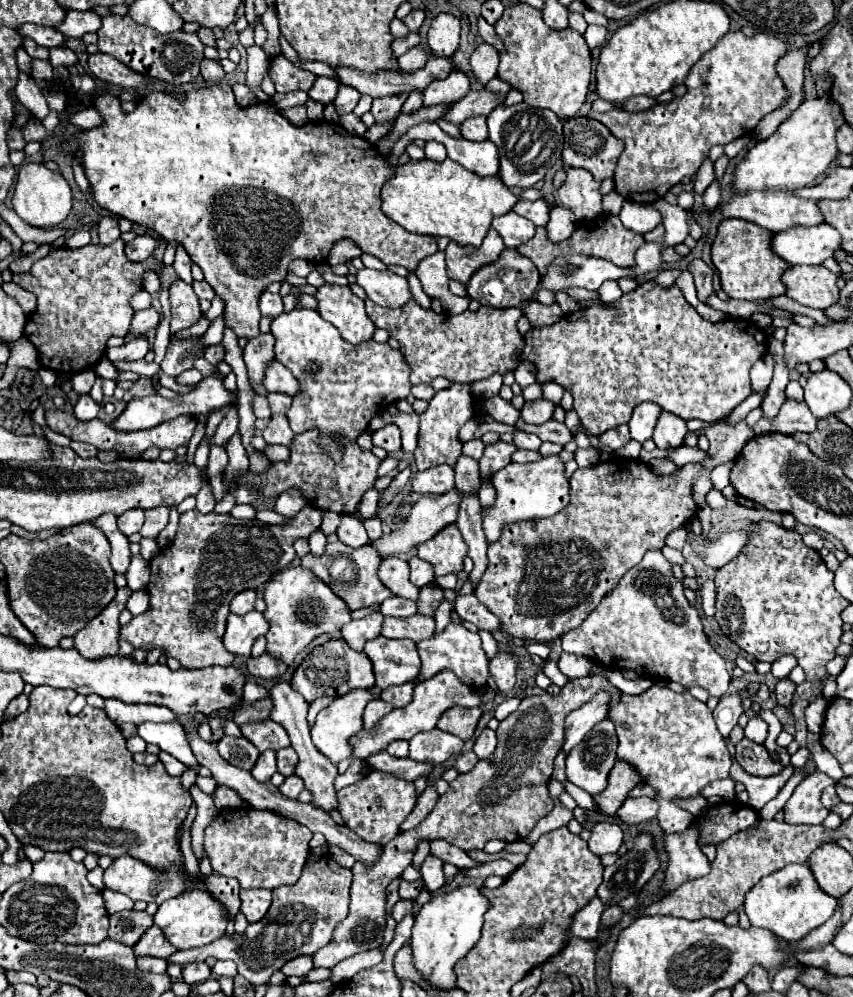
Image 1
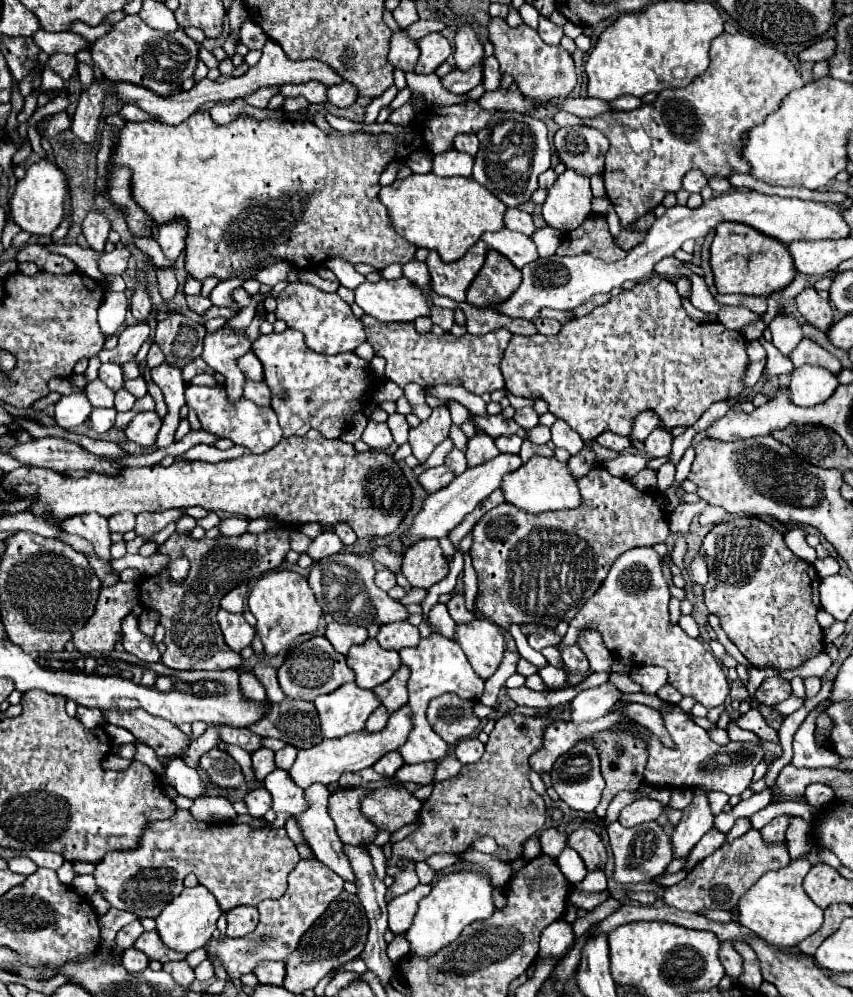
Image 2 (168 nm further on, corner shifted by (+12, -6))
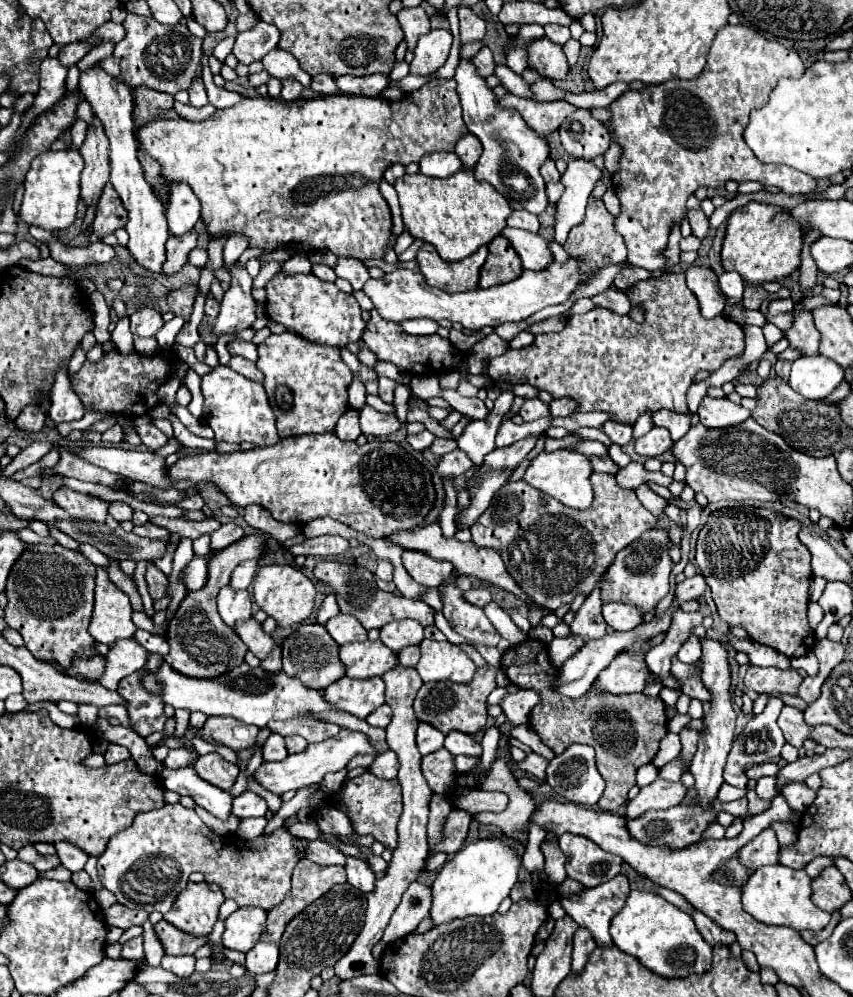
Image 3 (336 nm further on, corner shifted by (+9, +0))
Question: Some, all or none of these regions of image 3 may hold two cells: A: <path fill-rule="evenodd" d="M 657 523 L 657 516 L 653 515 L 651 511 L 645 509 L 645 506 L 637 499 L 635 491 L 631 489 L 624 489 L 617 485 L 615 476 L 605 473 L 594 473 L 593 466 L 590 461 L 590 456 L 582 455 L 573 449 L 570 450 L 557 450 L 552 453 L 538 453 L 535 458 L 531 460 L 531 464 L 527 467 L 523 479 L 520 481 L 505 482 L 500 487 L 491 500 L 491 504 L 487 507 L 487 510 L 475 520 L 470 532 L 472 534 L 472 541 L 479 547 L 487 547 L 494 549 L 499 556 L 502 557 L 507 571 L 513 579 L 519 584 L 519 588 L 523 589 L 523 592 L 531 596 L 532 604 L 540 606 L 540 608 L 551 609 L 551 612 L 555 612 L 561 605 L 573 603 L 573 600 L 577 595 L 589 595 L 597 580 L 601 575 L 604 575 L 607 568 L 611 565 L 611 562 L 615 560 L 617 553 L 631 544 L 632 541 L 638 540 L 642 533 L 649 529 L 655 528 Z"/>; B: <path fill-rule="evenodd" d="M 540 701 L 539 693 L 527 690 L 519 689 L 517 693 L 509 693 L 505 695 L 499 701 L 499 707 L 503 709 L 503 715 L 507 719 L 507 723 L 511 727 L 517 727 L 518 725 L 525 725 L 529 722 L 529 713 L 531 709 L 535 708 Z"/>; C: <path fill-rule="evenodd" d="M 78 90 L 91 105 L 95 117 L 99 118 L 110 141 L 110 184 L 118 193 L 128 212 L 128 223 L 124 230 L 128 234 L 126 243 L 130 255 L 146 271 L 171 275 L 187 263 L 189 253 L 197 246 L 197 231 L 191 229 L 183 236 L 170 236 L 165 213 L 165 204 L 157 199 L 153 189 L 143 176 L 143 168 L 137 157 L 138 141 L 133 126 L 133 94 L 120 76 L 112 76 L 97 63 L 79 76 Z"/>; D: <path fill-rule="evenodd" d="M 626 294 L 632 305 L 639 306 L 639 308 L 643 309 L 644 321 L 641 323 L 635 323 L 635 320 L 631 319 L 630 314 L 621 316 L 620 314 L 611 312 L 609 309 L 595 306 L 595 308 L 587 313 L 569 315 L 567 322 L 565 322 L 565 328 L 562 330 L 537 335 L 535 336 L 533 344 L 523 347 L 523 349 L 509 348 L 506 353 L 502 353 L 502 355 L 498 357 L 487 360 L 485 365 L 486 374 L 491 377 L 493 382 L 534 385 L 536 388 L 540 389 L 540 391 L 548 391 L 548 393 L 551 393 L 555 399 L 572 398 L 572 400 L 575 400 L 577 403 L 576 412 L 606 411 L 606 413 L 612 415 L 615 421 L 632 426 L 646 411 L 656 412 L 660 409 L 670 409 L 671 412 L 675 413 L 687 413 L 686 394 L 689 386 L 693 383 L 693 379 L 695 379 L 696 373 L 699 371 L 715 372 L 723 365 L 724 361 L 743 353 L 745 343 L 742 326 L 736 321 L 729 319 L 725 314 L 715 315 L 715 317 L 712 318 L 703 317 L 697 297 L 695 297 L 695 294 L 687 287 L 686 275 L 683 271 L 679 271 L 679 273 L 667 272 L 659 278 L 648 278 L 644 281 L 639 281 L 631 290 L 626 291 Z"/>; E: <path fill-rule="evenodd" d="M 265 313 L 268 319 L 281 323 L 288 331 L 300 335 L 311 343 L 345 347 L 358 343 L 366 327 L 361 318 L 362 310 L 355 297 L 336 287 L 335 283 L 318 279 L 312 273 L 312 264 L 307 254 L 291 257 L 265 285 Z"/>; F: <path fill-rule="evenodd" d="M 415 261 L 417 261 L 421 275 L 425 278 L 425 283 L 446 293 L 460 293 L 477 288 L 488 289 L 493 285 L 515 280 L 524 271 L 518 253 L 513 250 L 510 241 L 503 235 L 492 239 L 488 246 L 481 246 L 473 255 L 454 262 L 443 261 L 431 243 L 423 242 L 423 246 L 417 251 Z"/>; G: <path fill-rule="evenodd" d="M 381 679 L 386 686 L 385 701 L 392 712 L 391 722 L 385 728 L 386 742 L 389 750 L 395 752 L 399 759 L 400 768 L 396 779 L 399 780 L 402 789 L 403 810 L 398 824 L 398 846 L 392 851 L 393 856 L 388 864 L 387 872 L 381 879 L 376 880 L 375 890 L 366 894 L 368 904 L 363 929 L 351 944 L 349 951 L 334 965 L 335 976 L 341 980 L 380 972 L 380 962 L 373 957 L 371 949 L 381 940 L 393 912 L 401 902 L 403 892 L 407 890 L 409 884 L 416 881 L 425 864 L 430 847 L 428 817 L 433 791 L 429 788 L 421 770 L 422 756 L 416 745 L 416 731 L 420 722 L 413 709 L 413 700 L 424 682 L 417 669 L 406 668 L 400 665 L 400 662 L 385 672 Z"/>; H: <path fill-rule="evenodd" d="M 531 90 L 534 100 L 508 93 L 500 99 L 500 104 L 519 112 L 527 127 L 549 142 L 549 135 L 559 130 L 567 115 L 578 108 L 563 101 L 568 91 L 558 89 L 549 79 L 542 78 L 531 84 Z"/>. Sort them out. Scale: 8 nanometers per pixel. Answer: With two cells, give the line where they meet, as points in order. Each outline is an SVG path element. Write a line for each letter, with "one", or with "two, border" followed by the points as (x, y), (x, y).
A: two, border (593, 471), (589, 477), (593, 490), (592, 501), (583, 509), (568, 506), (523, 479)
B: one
C: two, border (170, 236), (165, 244), (165, 259), (161, 267), (162, 270)
D: one
E: two, border (280, 273), (296, 273), (311, 273)
F: two, border (488, 246), (486, 258), (479, 271), (478, 287)
G: one
H: two, border (533, 100), (542, 102), (561, 100)

